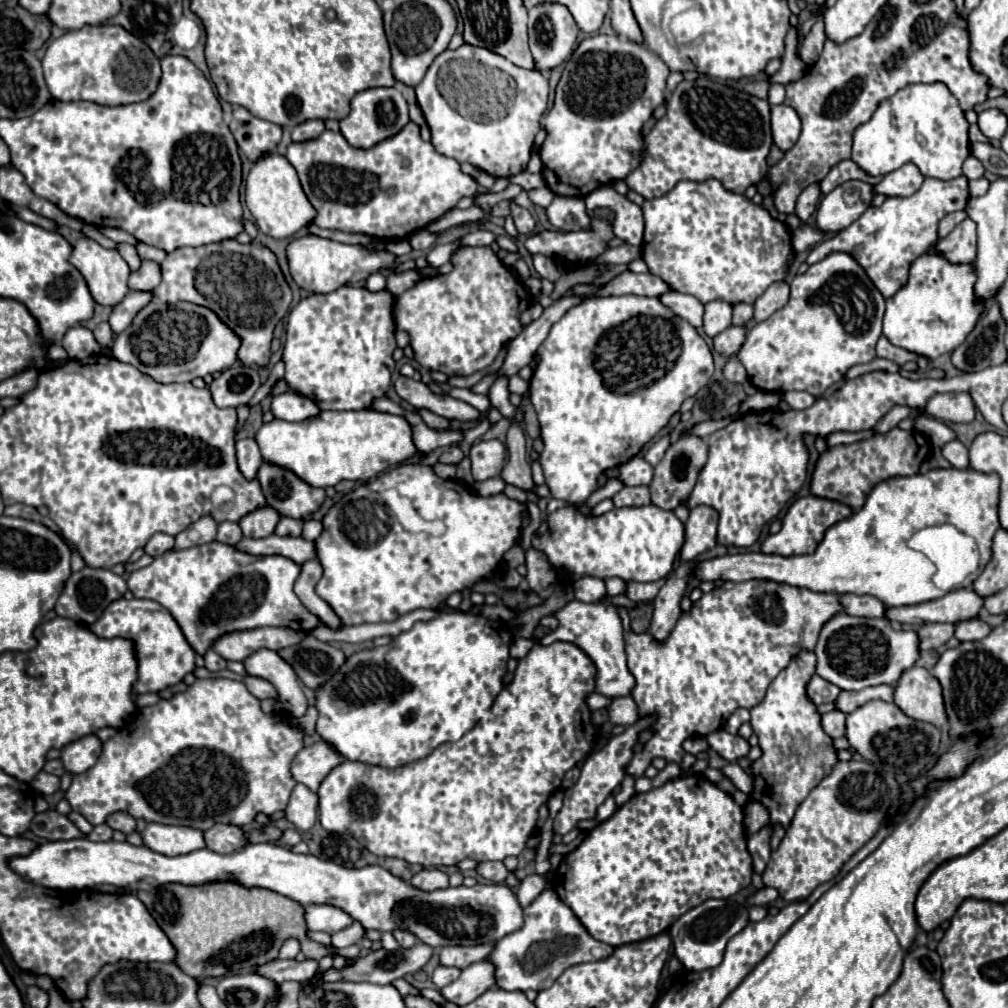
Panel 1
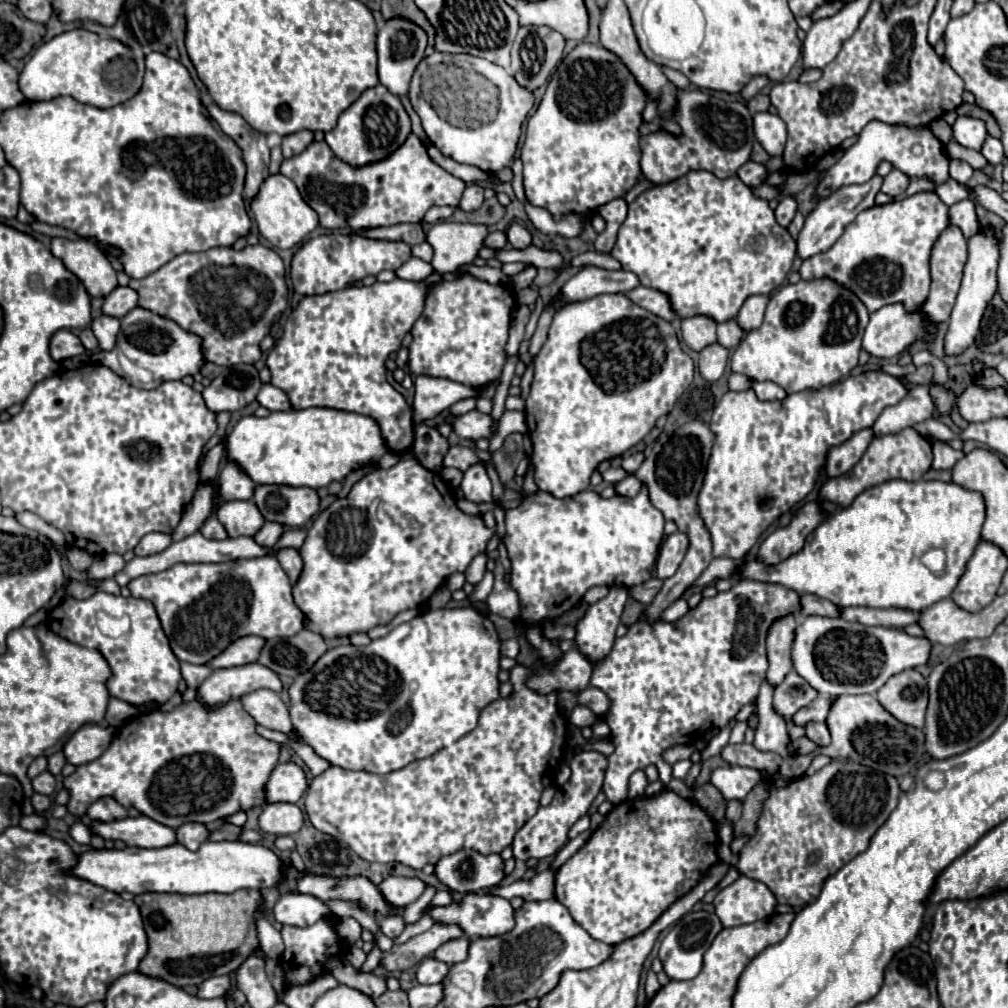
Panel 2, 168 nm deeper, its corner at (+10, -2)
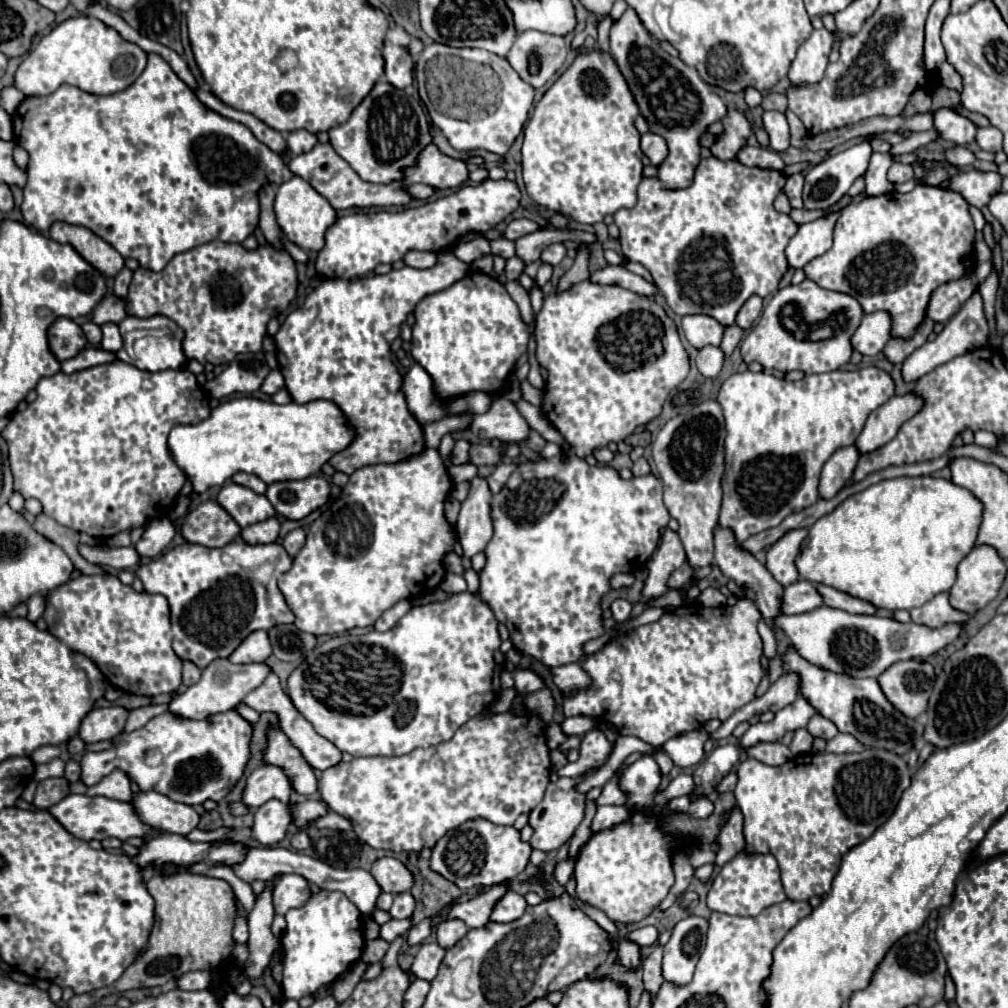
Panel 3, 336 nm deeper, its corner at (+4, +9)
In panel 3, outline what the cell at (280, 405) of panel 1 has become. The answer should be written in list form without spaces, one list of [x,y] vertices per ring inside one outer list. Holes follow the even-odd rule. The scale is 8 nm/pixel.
[[[272,369],[270,375],[264,379],[260,391],[266,393],[266,395],[274,395],[278,389],[284,389],[284,377],[282,377],[282,373],[278,369]]]

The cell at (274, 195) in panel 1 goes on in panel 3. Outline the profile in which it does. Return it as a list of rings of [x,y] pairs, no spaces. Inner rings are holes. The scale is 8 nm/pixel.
[[[298,175],[278,187],[274,199],[274,213],[280,229],[284,229],[284,235],[298,247],[310,251],[320,251],[324,247],[324,231],[336,221],[336,211],[332,209],[332,205],[318,191],[314,191],[308,181]]]

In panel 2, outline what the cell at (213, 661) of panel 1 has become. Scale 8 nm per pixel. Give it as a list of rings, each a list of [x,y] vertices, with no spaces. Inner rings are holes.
[[[180,662],[180,672],[182,672],[182,678],[186,680],[188,688],[198,688],[198,684],[202,684],[202,680],[206,680],[206,676],[210,676],[212,670],[208,666]]]

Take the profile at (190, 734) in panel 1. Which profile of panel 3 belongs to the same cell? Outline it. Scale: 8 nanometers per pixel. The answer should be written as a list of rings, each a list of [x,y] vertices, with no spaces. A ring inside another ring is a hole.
[[[236,707],[216,713],[208,719],[196,721],[174,713],[162,713],[152,717],[144,727],[132,733],[120,733],[112,739],[112,747],[100,753],[84,753],[82,781],[84,785],[96,785],[114,769],[124,771],[140,791],[158,791],[172,801],[184,805],[202,805],[208,799],[220,801],[242,779],[250,761],[252,725],[236,711]],[[150,749],[160,751],[160,765],[148,765],[146,753]]]

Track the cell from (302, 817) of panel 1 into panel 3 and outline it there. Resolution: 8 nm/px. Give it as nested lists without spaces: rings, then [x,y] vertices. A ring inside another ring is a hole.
[[[268,801],[254,813],[254,827],[252,835],[262,845],[272,845],[284,839],[286,827],[292,821],[292,813],[288,813],[288,803],[282,801]]]

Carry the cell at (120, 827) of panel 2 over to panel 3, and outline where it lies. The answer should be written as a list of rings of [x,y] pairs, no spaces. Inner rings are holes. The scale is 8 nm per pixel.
[[[68,795],[64,797],[60,803],[52,805],[48,809],[58,823],[72,833],[78,839],[90,841],[90,839],[106,839],[106,837],[116,837],[120,841],[128,839],[128,837],[148,837],[148,835],[156,835],[160,833],[158,829],[152,829],[150,825],[144,825],[144,821],[140,821],[140,815],[136,813],[136,807],[132,803],[122,803],[122,801],[114,801],[114,799],[106,799],[106,797],[88,797],[88,795]]]

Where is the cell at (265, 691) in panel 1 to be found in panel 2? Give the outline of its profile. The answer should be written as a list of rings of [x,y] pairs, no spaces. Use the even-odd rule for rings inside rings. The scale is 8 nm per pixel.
[[[254,690],[242,698],[244,710],[256,720],[256,724],[288,734],[292,740],[298,740],[294,726],[290,722],[290,714],[286,704],[280,700],[278,692],[272,690]]]

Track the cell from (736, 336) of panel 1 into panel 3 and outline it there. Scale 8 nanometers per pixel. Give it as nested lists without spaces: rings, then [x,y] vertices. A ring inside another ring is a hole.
[[[706,345],[704,349],[700,349],[696,357],[696,365],[704,377],[716,377],[724,365],[722,349],[716,345]]]

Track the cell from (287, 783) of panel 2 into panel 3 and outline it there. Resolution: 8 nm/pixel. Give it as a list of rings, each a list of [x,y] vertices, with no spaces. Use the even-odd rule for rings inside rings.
[[[264,765],[252,771],[252,775],[246,779],[242,801],[248,807],[256,809],[270,799],[280,799],[288,803],[290,795],[292,795],[292,785],[288,781],[288,775],[276,765]]]

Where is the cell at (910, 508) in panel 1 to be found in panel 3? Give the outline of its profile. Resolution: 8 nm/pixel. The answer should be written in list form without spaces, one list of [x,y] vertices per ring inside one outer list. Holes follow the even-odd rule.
[[[896,477],[896,479],[884,479],[880,483],[870,485],[868,489],[844,499],[832,513],[824,515],[820,521],[816,521],[810,531],[808,537],[804,541],[804,551],[800,551],[798,559],[796,559],[796,567],[798,567],[798,575],[800,579],[812,581],[812,583],[822,583],[822,585],[830,585],[838,591],[844,591],[852,597],[860,597],[864,601],[870,601],[872,605],[876,605],[878,609],[914,609],[924,605],[926,601],[930,601],[932,597],[936,597],[942,591],[950,591],[950,587],[956,581],[956,565],[972,551],[974,543],[976,543],[976,535],[982,523],[982,515],[984,515],[984,505],[982,501],[972,495],[968,489],[948,481],[948,479],[940,479],[940,477]]]

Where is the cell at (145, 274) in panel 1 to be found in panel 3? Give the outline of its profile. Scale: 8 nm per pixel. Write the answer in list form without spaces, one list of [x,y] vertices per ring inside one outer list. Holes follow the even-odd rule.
[[[108,295],[100,301],[100,305],[94,309],[94,323],[102,325],[102,323],[120,323],[126,317],[126,309],[124,309],[124,297],[116,297],[116,295]]]

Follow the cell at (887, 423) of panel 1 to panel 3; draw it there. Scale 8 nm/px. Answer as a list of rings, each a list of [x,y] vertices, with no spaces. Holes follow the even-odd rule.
[[[848,445],[844,449],[838,449],[824,465],[822,469],[822,475],[820,475],[820,497],[822,499],[830,499],[834,497],[842,487],[844,483],[852,477],[852,471],[858,463],[858,449],[856,445]]]

